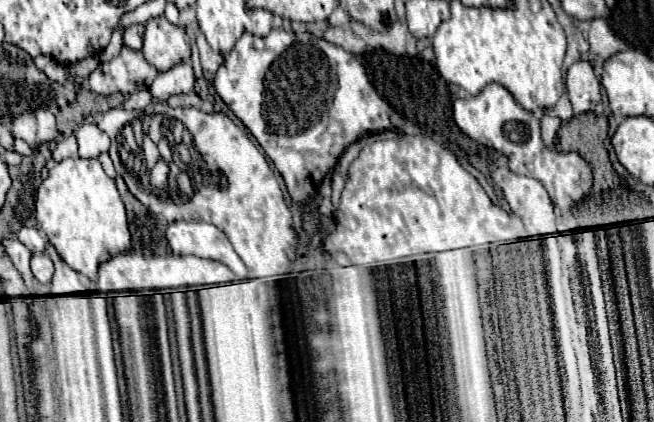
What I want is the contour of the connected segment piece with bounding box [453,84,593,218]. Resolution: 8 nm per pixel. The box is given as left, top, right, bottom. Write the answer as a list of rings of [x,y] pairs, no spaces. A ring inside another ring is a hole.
[[[489,84],[477,96],[455,100],[453,120],[471,140],[505,154],[515,174],[539,180],[547,188],[553,204],[563,210],[563,218],[569,214],[573,204],[579,202],[591,190],[593,184],[591,166],[577,152],[557,152],[555,148],[547,150],[541,140],[539,120],[531,112],[515,104],[513,96],[501,84]],[[509,124],[511,132],[507,132]]]

